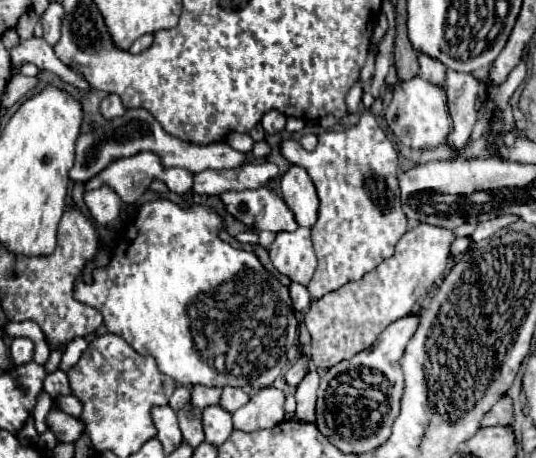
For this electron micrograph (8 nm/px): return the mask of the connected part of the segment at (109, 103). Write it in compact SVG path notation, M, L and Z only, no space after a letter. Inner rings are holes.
M117 94L105 96L103 102L101 102L101 106L99 106L99 110L101 110L103 118L107 118L107 120L119 118L121 114L125 114L125 106L123 106L123 102L121 102L121 98Z

